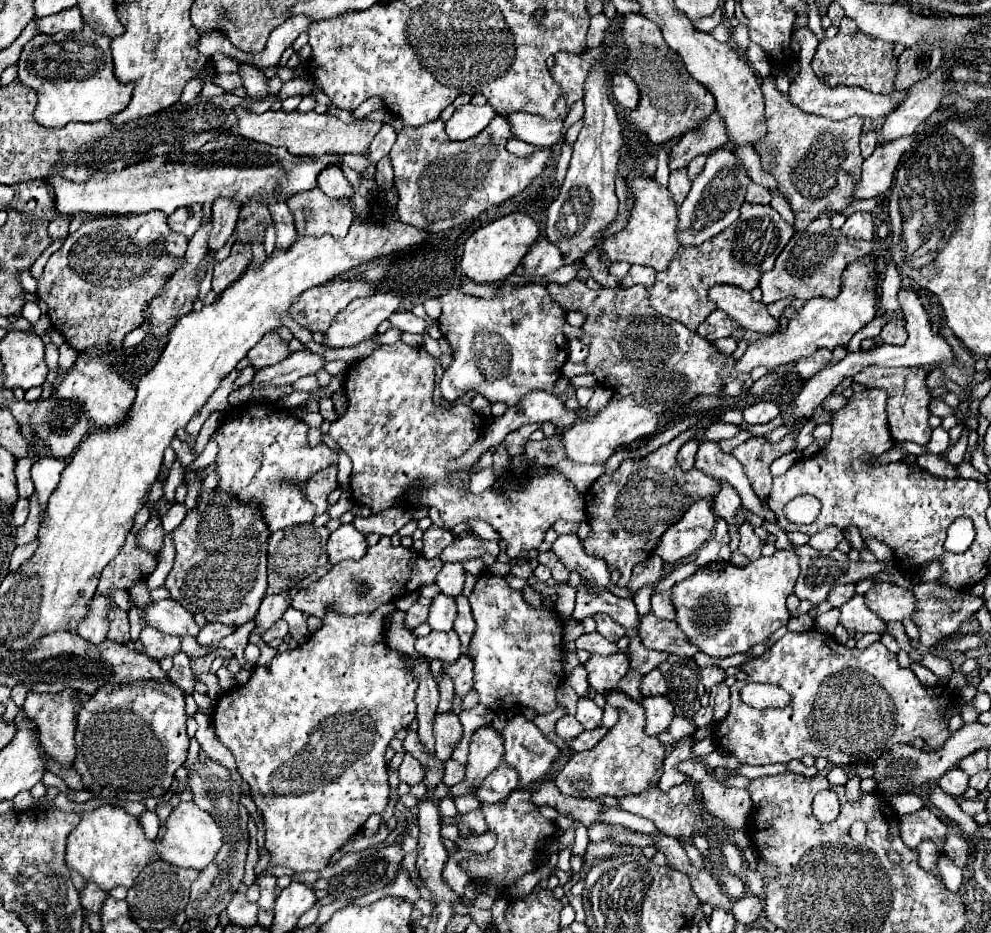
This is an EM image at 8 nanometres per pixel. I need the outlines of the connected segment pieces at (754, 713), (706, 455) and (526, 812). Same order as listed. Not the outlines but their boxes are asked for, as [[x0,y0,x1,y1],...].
[[713,630,955,766],[695,442,777,524],[461,788,555,886]]

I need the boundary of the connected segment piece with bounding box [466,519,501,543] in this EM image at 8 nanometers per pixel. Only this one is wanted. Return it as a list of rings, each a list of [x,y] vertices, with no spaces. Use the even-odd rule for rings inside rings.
[[[479,519],[467,520],[466,523],[470,526],[470,529],[478,535],[481,539],[495,540],[500,542],[501,537],[497,531],[495,531],[488,523]]]

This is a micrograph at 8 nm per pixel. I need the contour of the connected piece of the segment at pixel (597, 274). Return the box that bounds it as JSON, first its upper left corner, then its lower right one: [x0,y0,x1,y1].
[583,250,621,288]

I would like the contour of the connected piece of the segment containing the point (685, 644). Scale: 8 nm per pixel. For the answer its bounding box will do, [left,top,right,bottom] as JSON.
[639,612,701,656]

